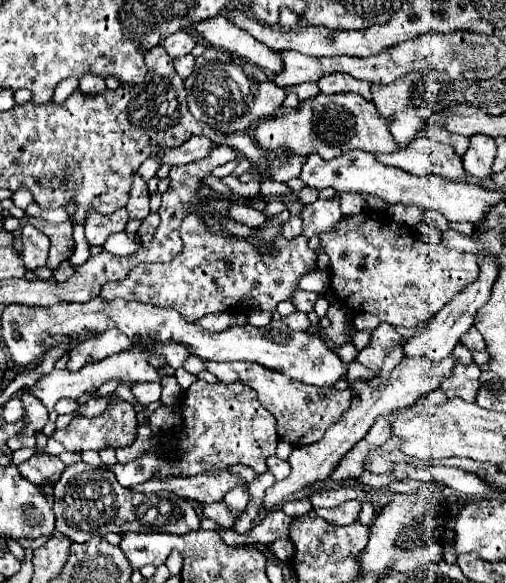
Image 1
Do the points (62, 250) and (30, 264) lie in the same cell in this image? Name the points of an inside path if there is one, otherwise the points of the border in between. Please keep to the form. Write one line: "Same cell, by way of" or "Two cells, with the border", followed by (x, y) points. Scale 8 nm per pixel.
Two cells, with the border (26, 220), (49, 237), (50, 250), (47, 267)

